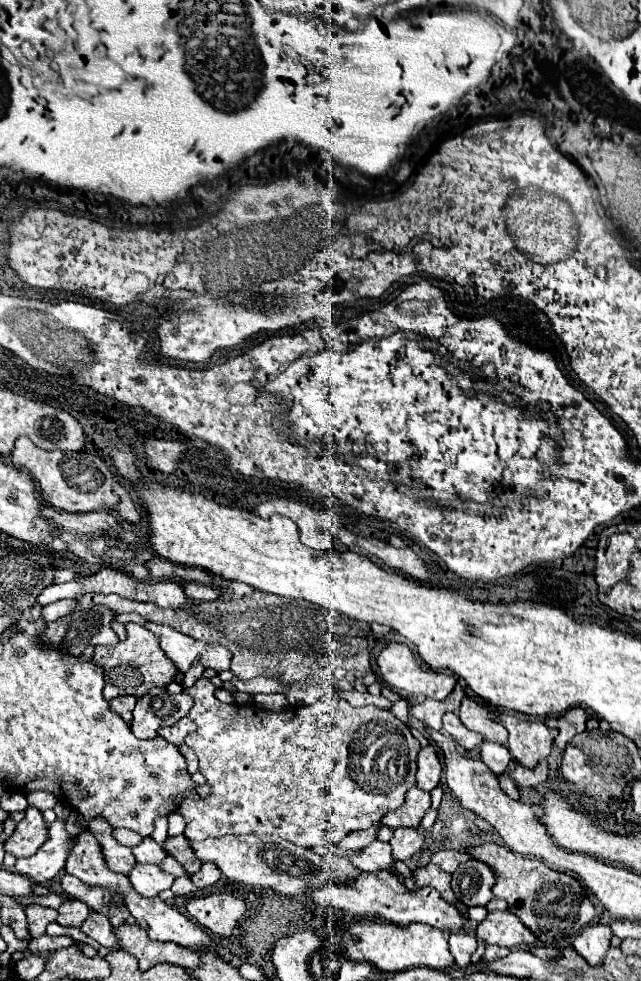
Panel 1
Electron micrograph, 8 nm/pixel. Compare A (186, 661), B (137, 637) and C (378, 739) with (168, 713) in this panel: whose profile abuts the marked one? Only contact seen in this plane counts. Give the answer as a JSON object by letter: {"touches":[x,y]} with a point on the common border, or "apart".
{"A":"apart","B":{"touches":[150,689]},"C":{"touches":[185,693]}}

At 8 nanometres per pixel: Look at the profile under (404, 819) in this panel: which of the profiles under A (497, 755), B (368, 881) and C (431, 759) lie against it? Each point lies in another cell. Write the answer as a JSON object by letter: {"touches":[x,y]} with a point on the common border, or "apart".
{"A":"apart","B":"apart","C":{"touches":[422,789]}}

